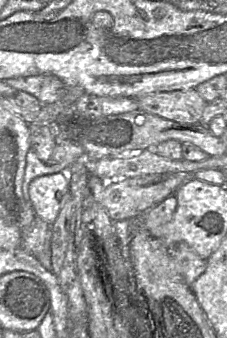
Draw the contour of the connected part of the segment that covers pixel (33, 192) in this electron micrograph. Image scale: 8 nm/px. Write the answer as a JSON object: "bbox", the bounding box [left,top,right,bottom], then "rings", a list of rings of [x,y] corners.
{"bbox":[29,172,69,225],"rings":[[[57,172],[34,178],[29,184],[29,198],[36,217],[50,225],[60,211],[60,201],[69,191],[67,172]]]}

